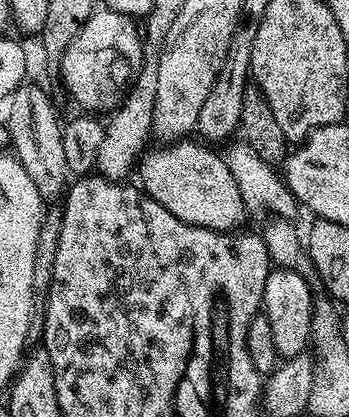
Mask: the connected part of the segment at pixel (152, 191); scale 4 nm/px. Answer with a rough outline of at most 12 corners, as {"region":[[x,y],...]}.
{"region":[[177,139],[138,162],[139,188],[182,223],[246,218],[215,148]]}

